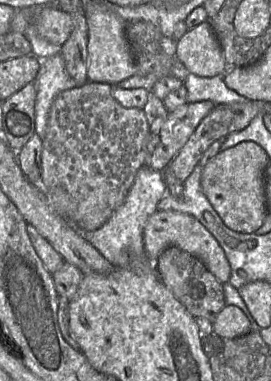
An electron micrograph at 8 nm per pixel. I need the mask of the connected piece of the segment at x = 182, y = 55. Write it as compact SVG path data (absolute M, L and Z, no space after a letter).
M209 20L177 40L175 56L190 73L200 77L214 77L225 69L223 51Z

